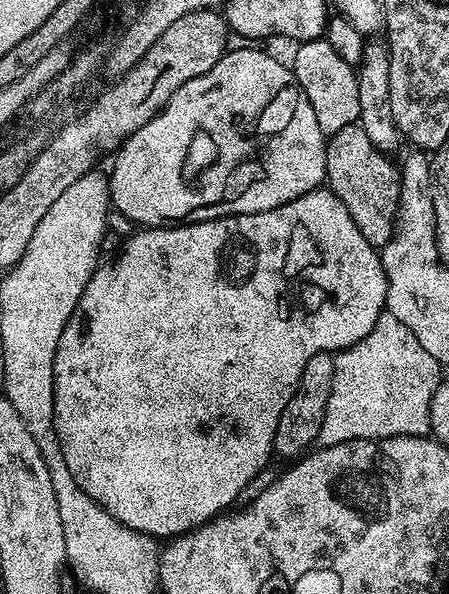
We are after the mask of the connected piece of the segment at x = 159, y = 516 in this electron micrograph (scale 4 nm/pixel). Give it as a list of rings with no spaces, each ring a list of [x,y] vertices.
[[[319,188],[292,200],[288,204],[278,206],[274,210],[265,210],[255,214],[231,214],[229,218],[213,218],[207,222],[191,222],[189,224],[171,224],[157,228],[142,228],[133,237],[127,237],[124,242],[124,249],[107,264],[99,265],[94,275],[90,278],[86,290],[80,296],[78,306],[74,309],[74,315],[70,318],[69,324],[62,329],[60,344],[56,348],[56,360],[54,361],[54,431],[58,433],[58,443],[64,452],[64,460],[68,464],[68,472],[80,484],[82,491],[94,502],[99,502],[112,517],[118,522],[124,523],[129,530],[137,530],[143,536],[155,534],[161,540],[169,540],[179,534],[185,534],[194,529],[195,526],[202,526],[209,522],[211,518],[217,518],[227,508],[233,507],[234,501],[238,498],[238,493],[261,472],[266,466],[266,461],[272,458],[274,451],[274,437],[277,432],[277,425],[280,424],[281,414],[284,412],[285,405],[288,404],[293,394],[297,390],[298,381],[301,380],[301,373],[304,366],[312,356],[317,353],[341,352],[364,340],[368,332],[376,324],[376,320],[384,313],[386,307],[386,273],[382,267],[382,259],[379,251],[364,236],[360,236],[360,228],[348,216],[348,208],[339,198],[334,197],[329,188]]]

